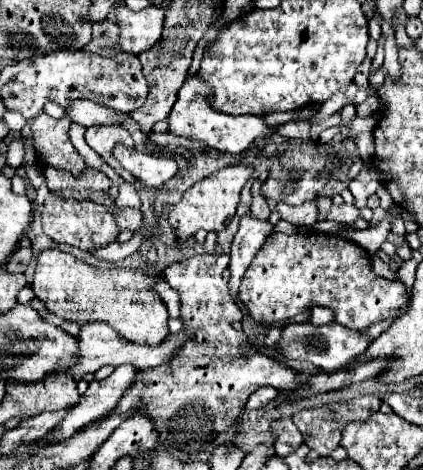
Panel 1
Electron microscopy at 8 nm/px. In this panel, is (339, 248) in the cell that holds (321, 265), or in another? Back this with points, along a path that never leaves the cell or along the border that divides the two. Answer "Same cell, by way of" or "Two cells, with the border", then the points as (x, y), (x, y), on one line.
Same cell, by way of (328, 255)

